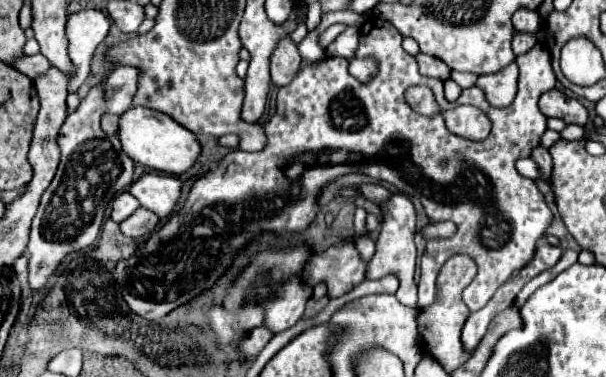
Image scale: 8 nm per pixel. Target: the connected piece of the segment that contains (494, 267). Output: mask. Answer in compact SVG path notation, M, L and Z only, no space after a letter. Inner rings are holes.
M370 17L360 27L360 47L356 57L374 57L378 63L378 73L368 83L360 83L356 77L348 73L348 61L342 57L328 57L322 63L306 63L302 61L302 69L294 77L294 81L286 87L280 87L276 99L276 113L264 125L266 133L266 147L258 153L244 153L240 149L230 151L222 157L216 169L210 169L202 177L198 177L180 207L174 215L170 215L160 229L154 231L138 249L136 249L136 263L130 259L120 259L116 263L116 273L130 273L126 283L116 283L118 297L128 307L128 311L136 317L156 321L170 313L174 307L186 303L194 295L198 295L204 287L210 287L232 263L234 253L250 241L260 231L300 231L308 227L318 213L316 195L318 191L332 179L344 173L364 173L376 181L386 181L400 191L418 197L424 205L428 223L452 221L456 225L456 233L448 239L428 239L426 251L422 255L422 277L418 283L418 307L430 305L436 293L436 275L440 267L448 261L448 257L456 253L464 253L474 257L478 265L478 275L474 281L464 289L462 299L470 311L482 309L496 289L506 283L512 273L524 267L536 249L536 241L542 237L544 229L552 221L552 213L544 201L544 195L538 191L532 179L518 175L514 169L514 161L520 157L528 157L530 149L538 145L540 135L546 131L546 115L538 109L538 99L542 93L554 89L554 71L550 65L550 53L546 47L536 43L528 53L518 55L520 67L520 89L518 99L508 109L490 109L486 103L484 93L474 86L463 89L460 99L450 103L444 97L444 87L440 79L422 77L418 73L416 59L402 49L402 35L394 29L388 21L380 17ZM410 85L428 85L436 101L442 109L452 109L456 105L474 103L482 109L490 121L492 131L484 141L470 141L458 137L448 131L442 115L424 117L414 113L408 103L404 101L404 91ZM330 151L344 151L346 161L340 165L330 165ZM292 163L300 163L300 175L290 175L288 169Z

